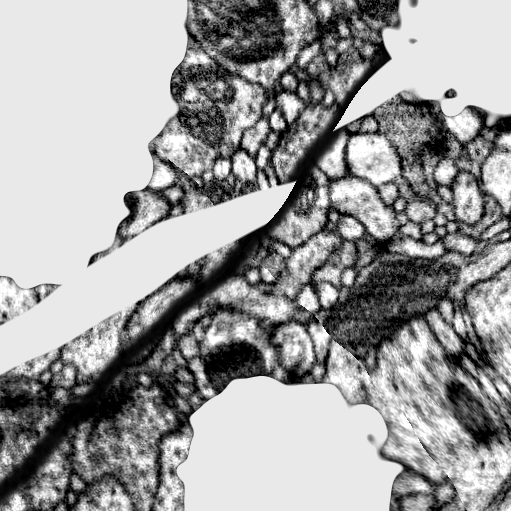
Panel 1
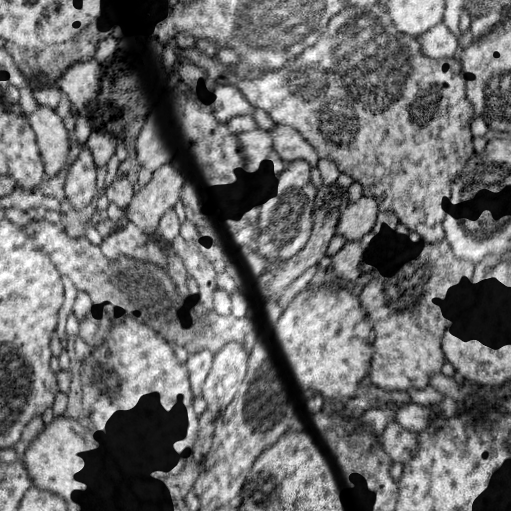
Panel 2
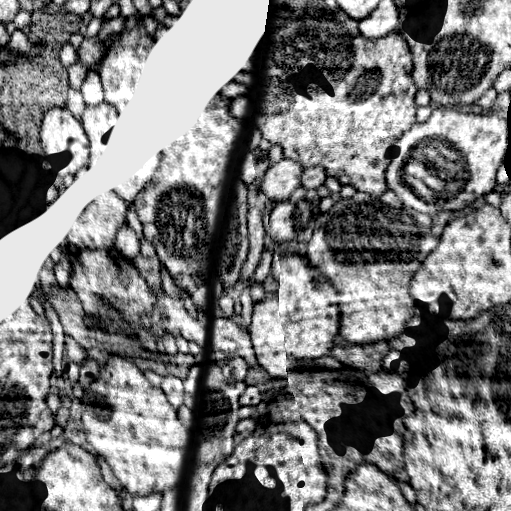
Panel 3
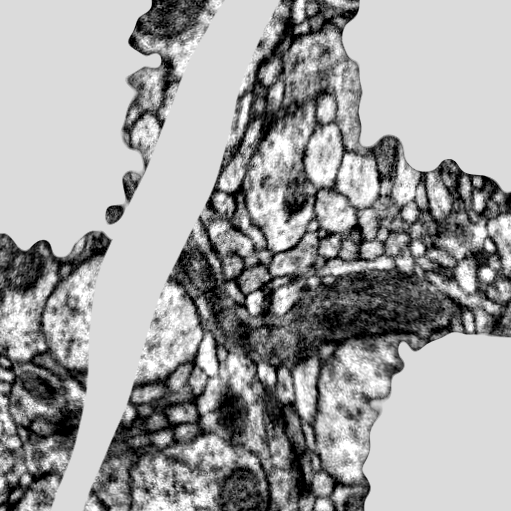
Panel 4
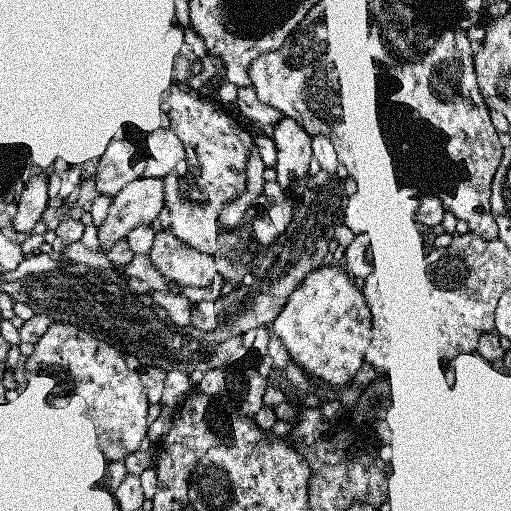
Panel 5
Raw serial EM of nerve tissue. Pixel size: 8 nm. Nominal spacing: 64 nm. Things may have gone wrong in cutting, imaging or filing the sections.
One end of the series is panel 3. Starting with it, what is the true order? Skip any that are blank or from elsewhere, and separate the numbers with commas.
3, 2, 1, 5, 4

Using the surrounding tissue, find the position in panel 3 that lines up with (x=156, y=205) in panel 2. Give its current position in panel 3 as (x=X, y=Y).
(x=111, y=224)

